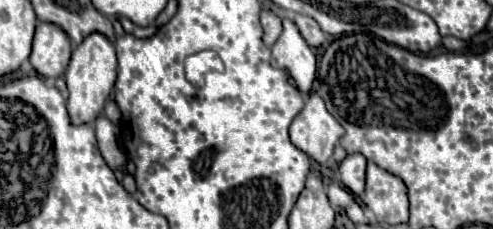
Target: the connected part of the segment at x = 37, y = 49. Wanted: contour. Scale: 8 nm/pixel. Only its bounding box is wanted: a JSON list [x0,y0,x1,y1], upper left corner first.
[31,21,71,77]

